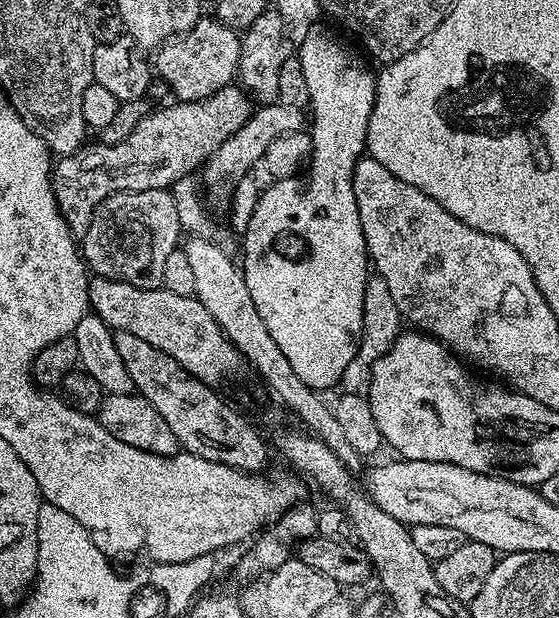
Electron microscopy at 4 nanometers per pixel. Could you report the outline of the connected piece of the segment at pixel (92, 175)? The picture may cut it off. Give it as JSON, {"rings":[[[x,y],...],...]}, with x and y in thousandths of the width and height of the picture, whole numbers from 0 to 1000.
{"rings":[[[420,133],[367,160],[318,163],[308,170],[267,181],[213,231],[156,233],[100,261],[93,273],[97,317],[107,350],[125,366],[131,382],[147,385],[154,379],[172,335],[197,314],[308,306],[420,217],[456,176],[447,154]]]}

